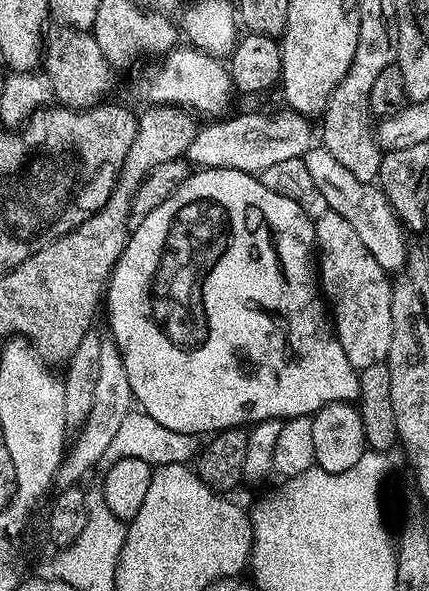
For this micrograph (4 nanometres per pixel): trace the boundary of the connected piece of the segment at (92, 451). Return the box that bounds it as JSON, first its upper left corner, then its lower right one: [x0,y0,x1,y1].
[56,340,133,489]

